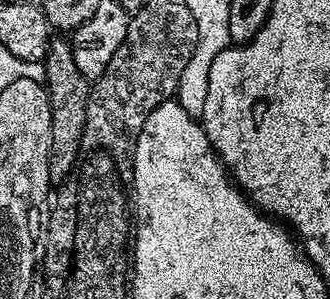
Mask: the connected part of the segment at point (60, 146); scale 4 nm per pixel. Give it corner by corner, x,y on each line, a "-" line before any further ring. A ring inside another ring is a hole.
50,37
43,65
45,68
43,82
49,91
49,103
51,104
49,180
50,183
60,184
68,178
73,167
77,165
83,128
87,124
87,104
91,82
90,79
83,76
83,72
79,72
73,55
73,43
68,37

